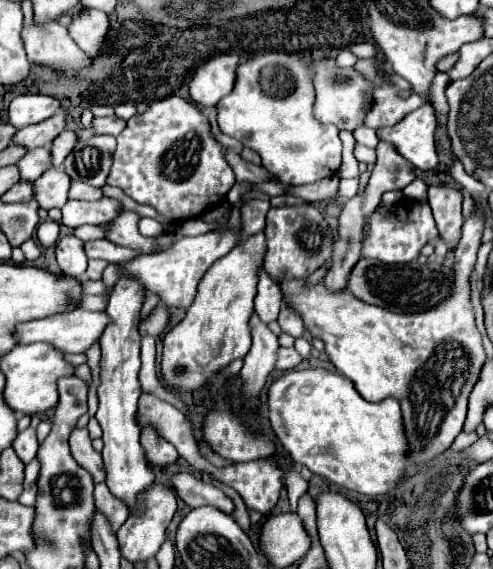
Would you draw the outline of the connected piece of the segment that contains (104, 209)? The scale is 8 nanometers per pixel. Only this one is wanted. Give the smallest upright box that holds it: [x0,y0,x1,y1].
[61,198,119,229]

